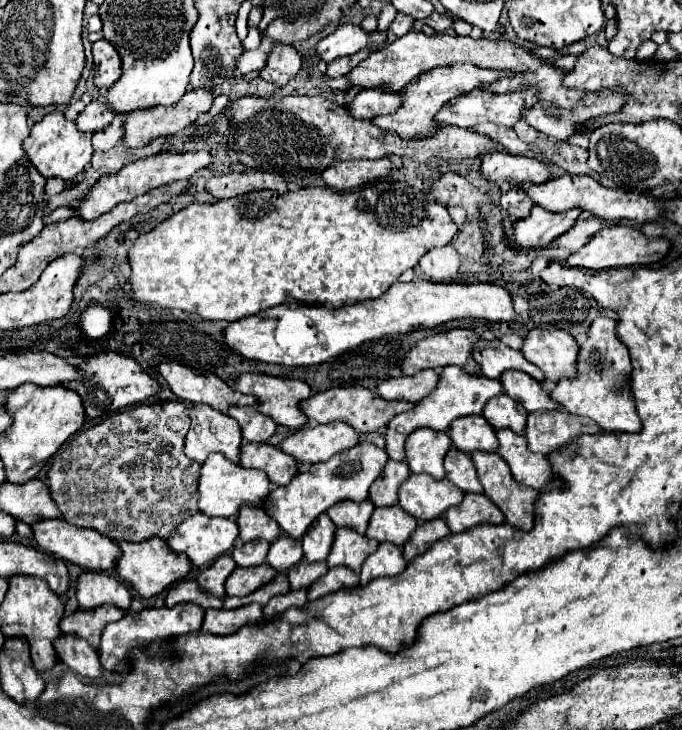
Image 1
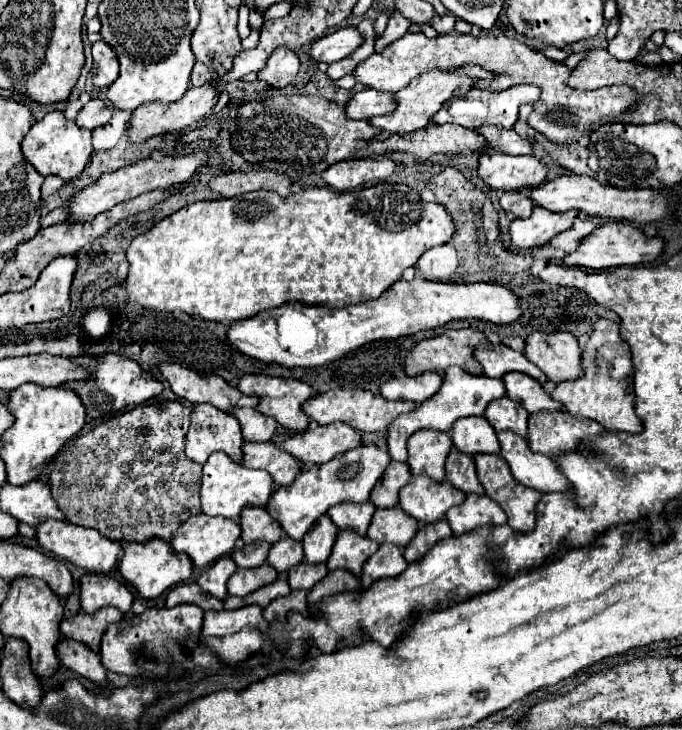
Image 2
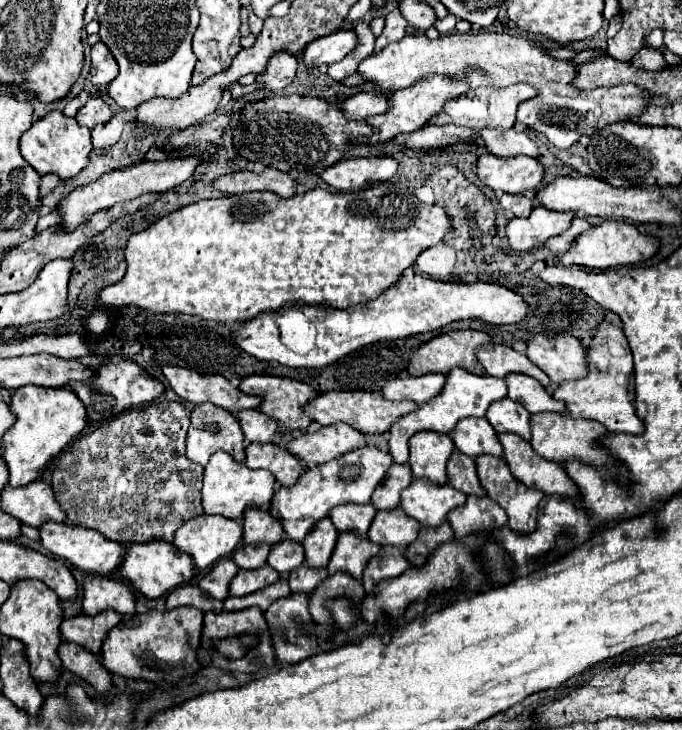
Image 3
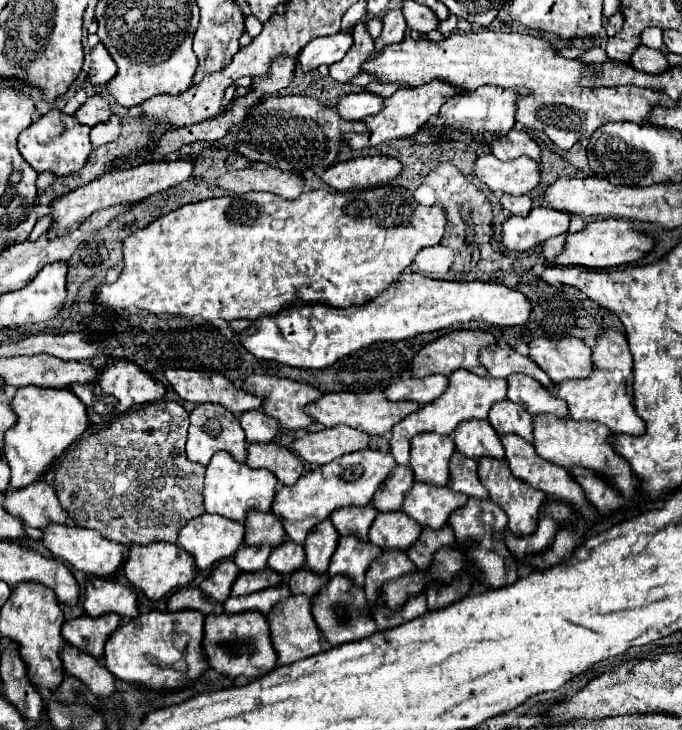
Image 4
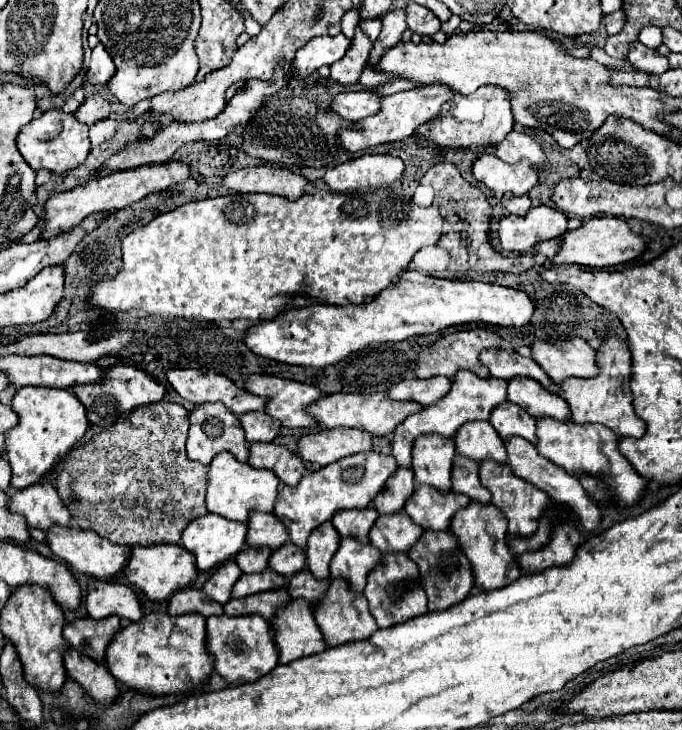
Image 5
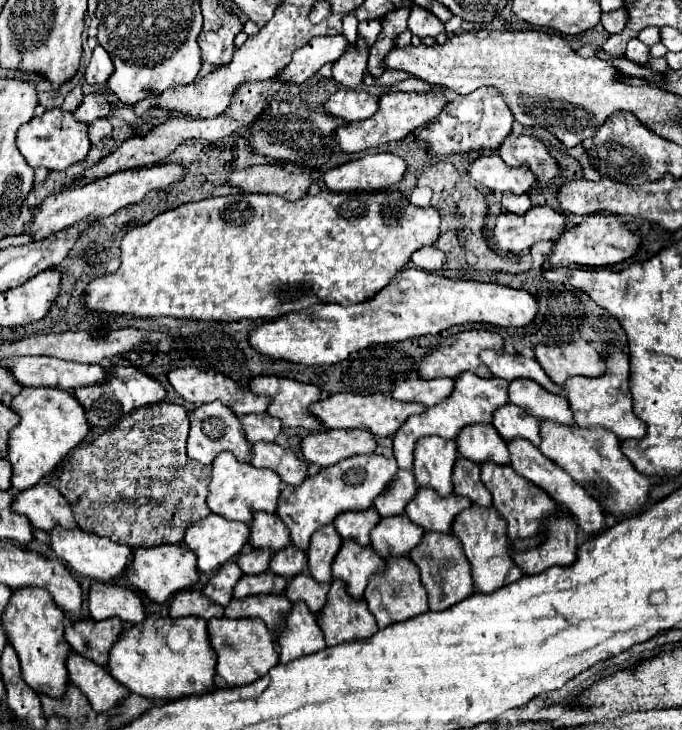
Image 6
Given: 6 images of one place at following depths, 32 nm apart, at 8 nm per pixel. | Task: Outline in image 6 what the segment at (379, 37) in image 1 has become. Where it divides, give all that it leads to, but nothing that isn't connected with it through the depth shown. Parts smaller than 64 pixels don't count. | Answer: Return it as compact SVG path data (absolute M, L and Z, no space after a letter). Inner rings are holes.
M340 36L312 38L306 46L294 52L292 62L274 76L274 80L284 80L284 84L302 84L312 78L326 62L336 62L346 48L348 40Z

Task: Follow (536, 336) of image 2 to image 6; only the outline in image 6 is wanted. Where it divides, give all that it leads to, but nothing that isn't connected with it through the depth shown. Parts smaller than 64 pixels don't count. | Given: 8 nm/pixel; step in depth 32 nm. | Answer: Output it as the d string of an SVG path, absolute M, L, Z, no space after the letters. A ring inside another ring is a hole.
M582 338L562 346L540 344L534 348L534 356L552 382L560 386L572 376L602 376L606 368L602 354Z

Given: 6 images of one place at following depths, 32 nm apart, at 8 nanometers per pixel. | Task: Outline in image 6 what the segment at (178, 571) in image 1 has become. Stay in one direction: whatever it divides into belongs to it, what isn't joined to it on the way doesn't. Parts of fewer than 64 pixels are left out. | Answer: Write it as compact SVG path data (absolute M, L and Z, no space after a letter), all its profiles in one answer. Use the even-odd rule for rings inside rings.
M164 544L164 546L154 546L154 548L136 548L134 560L126 570L126 578L140 592L144 592L150 600L162 604L168 598L172 598L176 592L192 588L198 582L200 574L198 574L198 568L196 568L196 554L188 546Z

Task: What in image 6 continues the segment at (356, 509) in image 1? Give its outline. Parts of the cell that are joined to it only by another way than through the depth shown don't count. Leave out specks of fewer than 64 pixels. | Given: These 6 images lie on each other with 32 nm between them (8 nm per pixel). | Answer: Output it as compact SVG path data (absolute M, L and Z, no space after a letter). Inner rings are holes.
M368 508L364 512L344 512L336 518L334 526L344 540L356 540L362 546L370 546L370 532L380 522L380 514L376 508Z

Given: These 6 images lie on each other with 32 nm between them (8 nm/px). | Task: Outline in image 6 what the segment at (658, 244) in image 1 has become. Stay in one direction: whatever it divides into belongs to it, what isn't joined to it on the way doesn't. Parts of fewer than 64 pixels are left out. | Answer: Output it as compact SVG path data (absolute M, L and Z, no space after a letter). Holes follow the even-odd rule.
M592 214L588 220L582 224L576 224L568 228L552 248L550 264L552 266L568 266L568 264L580 264L580 266L612 266L618 264L626 258L630 258L640 246L640 236L632 234L624 222L612 218L612 216L602 216L602 214Z

